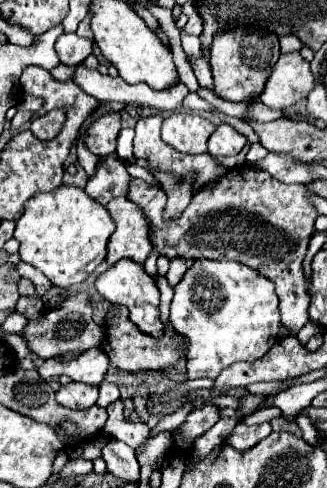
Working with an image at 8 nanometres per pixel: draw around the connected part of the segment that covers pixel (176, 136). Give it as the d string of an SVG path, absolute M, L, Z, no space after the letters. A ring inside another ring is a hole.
M174 114L164 120L162 124L162 140L176 148L182 154L206 154L206 142L216 130L216 126L200 116L190 116L190 114Z

